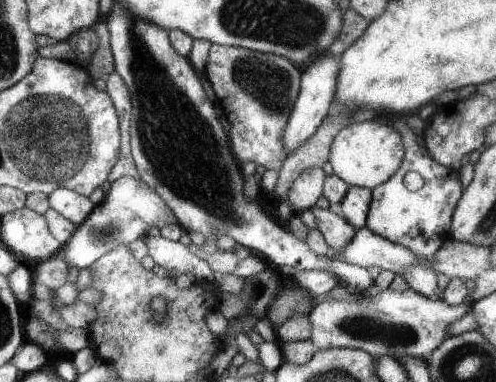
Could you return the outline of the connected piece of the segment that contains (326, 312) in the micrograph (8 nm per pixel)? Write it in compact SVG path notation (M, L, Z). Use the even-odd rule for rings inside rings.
M390 287L377 295L345 300L321 301L308 313L312 324L312 343L318 350L330 348L354 348L364 350L376 359L392 356L401 361L406 357L428 358L451 335L450 326L456 323L470 306L451 306L444 300L433 300L415 292L412 288L396 291Z

